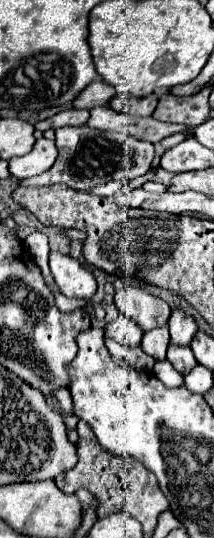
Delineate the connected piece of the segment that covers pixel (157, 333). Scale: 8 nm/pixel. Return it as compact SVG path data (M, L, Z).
M154 328L144 332L142 338L142 350L150 356L154 356L156 360L166 360L166 348L170 344L170 336L168 336L168 328Z

